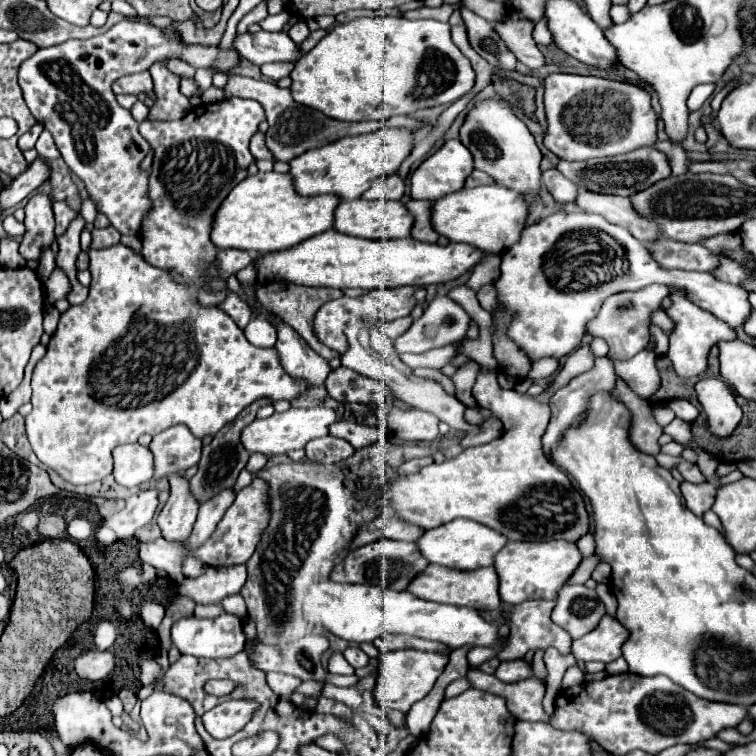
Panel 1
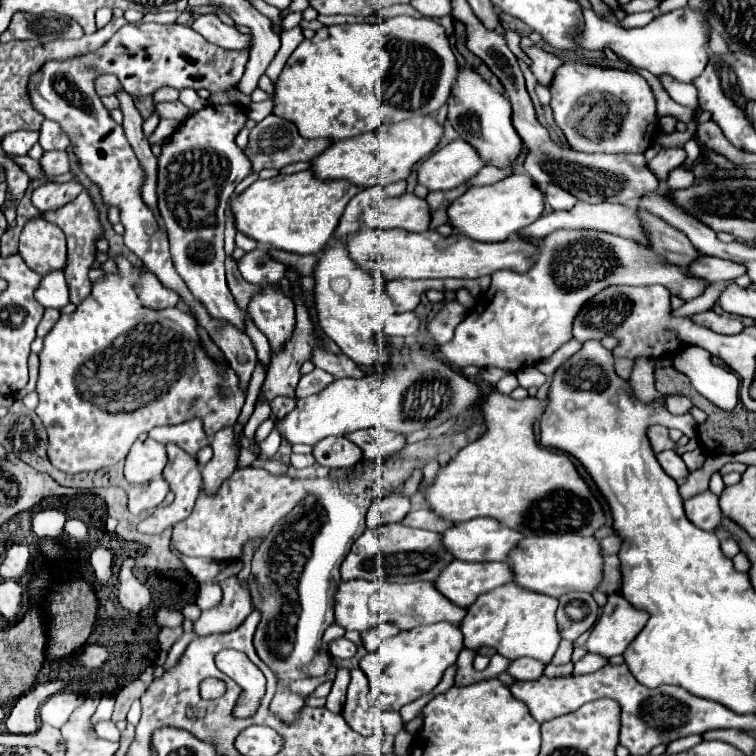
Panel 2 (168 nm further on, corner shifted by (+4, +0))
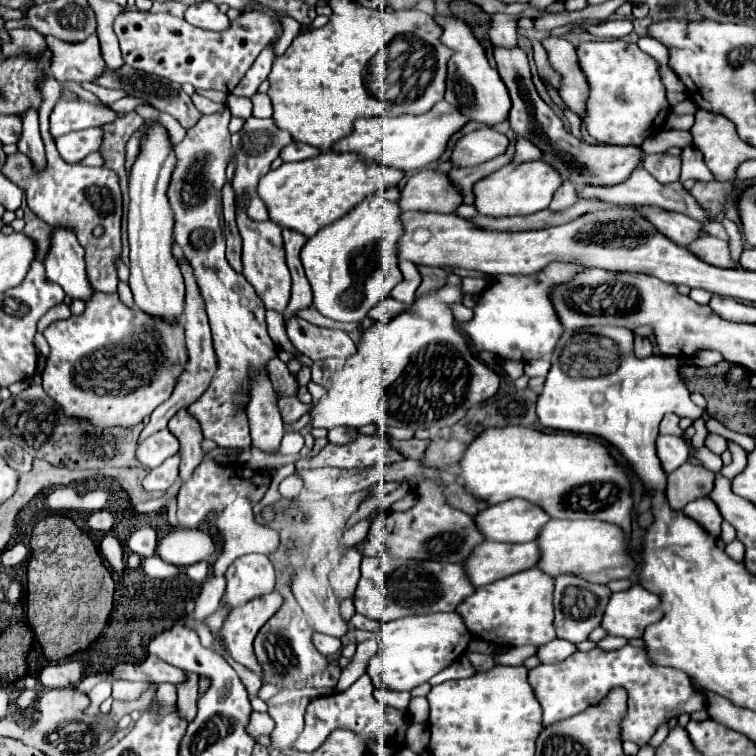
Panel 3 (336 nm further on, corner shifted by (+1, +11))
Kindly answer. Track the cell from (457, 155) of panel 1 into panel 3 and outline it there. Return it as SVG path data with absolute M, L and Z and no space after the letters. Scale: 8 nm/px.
M485 127L459 139L453 149L451 161L455 163L455 167L479 165L505 153L507 145L509 145L509 139L503 133L495 131L493 127Z

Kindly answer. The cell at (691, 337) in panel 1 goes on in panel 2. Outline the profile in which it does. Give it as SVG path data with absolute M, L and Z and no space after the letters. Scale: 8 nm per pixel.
M710 309L696 314L696 323L701 326L708 326L714 332L720 334L736 334L744 329L744 325L738 317L729 314L718 314Z

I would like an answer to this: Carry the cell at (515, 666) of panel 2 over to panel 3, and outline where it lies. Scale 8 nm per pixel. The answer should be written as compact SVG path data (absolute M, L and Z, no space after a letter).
M553 639L551 643L539 647L537 657L541 657L543 663L559 663L559 661L565 661L567 657L571 657L575 651L577 651L577 647L571 641Z

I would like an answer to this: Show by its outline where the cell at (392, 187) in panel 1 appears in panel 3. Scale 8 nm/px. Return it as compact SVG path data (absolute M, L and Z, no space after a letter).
M371 195L347 217L309 237L301 249L301 263L313 289L315 309L333 321L357 323L365 319L379 299L401 281L397 267L397 243L401 235L399 205L387 201L383 195Z

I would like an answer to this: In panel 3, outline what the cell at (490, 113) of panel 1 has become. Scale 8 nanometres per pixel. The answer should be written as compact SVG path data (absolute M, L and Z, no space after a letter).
M435 15L433 19L443 29L441 43L447 45L453 51L451 57L449 57L449 63L447 63L447 93L445 93L445 99L451 105L459 107L473 121L481 121L489 127L505 121L509 117L509 109L511 109L507 87L501 81L497 69L493 69L489 65L485 49L477 41L477 37L471 33L471 27L465 21L453 17L453 15Z

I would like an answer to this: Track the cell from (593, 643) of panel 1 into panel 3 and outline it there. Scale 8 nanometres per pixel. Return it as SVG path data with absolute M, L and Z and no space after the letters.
M635 583L629 591L611 595L601 627L605 627L609 635L619 635L627 639L643 637L647 625L657 623L665 613L667 605L661 603L655 593Z

